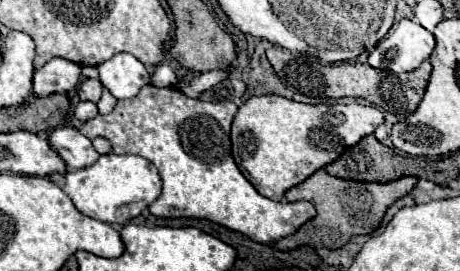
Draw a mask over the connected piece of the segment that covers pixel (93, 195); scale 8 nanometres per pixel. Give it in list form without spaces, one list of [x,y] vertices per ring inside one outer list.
[[[100,155],[100,159],[84,169],[66,173],[64,193],[72,199],[74,207],[104,223],[128,223],[138,217],[162,191],[162,179],[156,167],[138,155]]]

